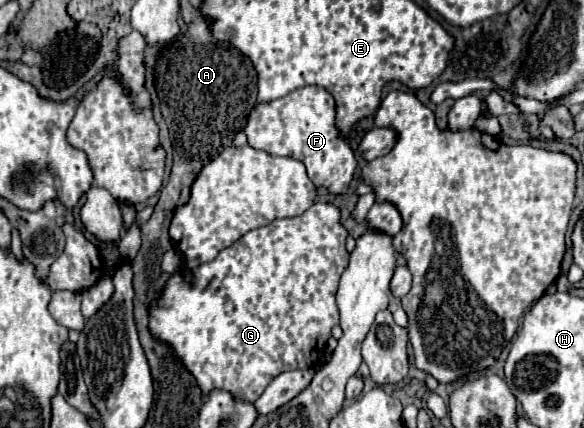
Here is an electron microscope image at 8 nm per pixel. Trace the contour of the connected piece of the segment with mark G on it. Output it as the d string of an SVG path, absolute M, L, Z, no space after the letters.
M316 202L312 204L302 216L294 216L294 218L280 218L270 222L268 226L250 230L248 234L244 234L240 240L236 240L232 246L224 248L212 262L200 264L196 268L190 270L192 280L186 280L184 274L172 274L164 286L164 290L160 292L160 298L156 298L156 302L152 302L150 310L148 310L148 330L152 330L152 338L156 338L158 342L168 342L168 346L172 346L172 352L176 354L176 358L180 358L180 362L184 362L186 370L196 378L204 398L208 398L208 394L212 390L226 390L230 392L236 400L242 402L256 402L256 398L260 398L260 394L264 392L264 388L282 372L288 370L296 370L296 368L310 368L318 362L320 354L326 348L326 340L330 338L330 330L332 326L338 324L338 308L336 308L336 290L338 290L338 280L342 276L342 272L348 266L348 250L346 250L346 236L348 232L344 230L344 226L340 224L340 210L332 204L322 204Z

